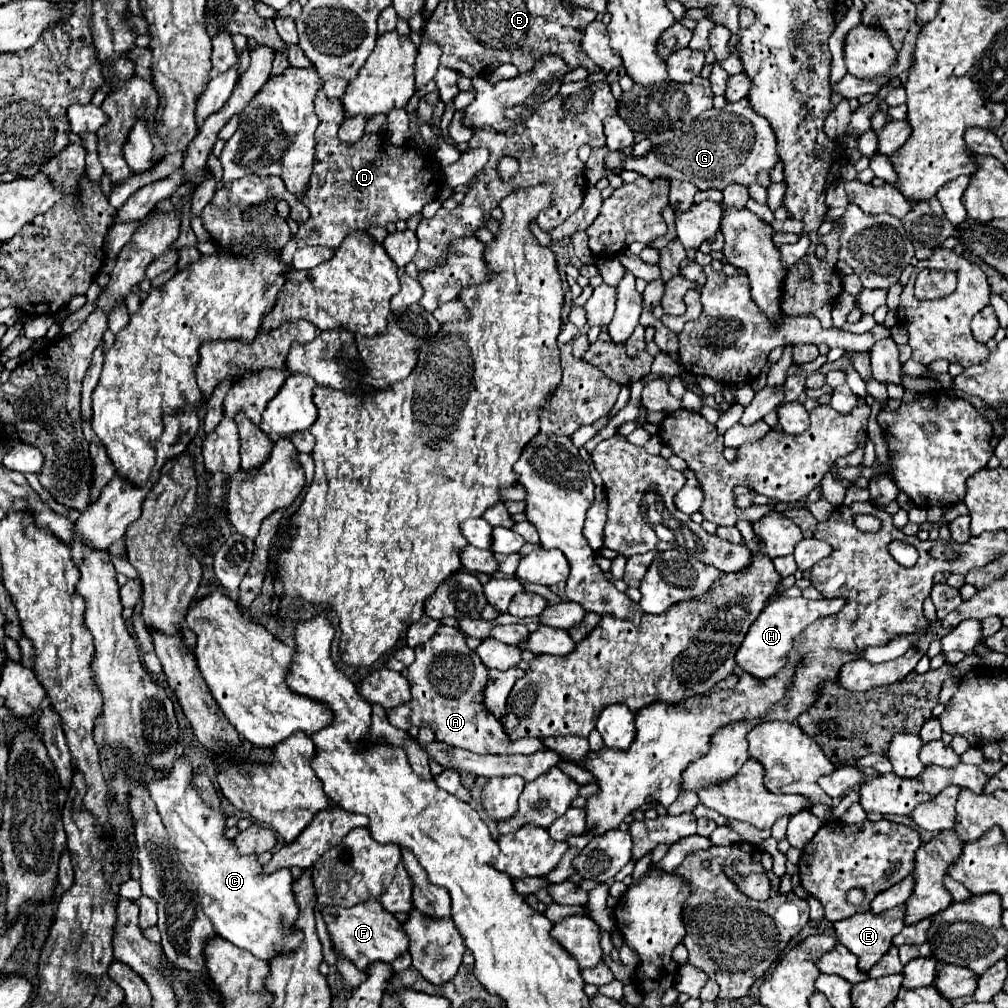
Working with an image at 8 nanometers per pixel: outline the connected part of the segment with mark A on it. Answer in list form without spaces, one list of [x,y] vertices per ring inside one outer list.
[[[442,624],[438,632],[440,634],[434,634],[428,642],[424,642],[424,646],[414,648],[416,650],[416,662],[412,662],[412,666],[408,666],[408,670],[402,670],[404,678],[412,686],[412,702],[388,710],[390,722],[394,722],[396,726],[406,726],[398,725],[398,718],[407,718],[410,720],[411,726],[432,728],[436,734],[436,742],[456,746],[456,748],[464,748],[464,750],[470,750],[476,754],[532,754],[538,750],[547,750],[538,738],[522,738],[522,740],[512,742],[508,738],[508,734],[504,734],[502,724],[496,722],[492,714],[488,714],[488,710],[484,708],[484,704],[480,700],[480,696],[484,692],[486,678],[488,678],[488,668],[480,662],[478,654],[466,646],[464,636],[458,632],[458,628]]]

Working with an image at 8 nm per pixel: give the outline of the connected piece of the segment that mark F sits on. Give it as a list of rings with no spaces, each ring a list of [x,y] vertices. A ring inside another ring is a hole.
[[[368,898],[368,902],[360,902],[352,908],[324,906],[320,912],[322,912],[322,918],[326,922],[332,948],[340,956],[352,960],[352,964],[358,970],[364,970],[370,962],[376,962],[376,960],[392,962],[402,952],[408,950],[408,936],[406,936],[402,924],[390,912],[386,912],[380,906],[380,902],[376,902],[372,898]]]

